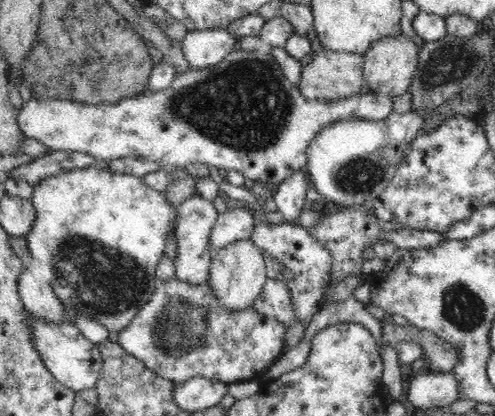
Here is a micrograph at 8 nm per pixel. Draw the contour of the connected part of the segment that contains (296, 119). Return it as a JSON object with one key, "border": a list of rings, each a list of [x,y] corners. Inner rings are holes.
{"border":[[[235,48],[227,57],[224,57],[216,67],[212,67],[211,69],[190,68],[190,70],[176,75],[172,84],[170,84],[168,88],[164,88],[164,90],[150,91],[150,89],[145,89],[144,91],[136,93],[134,96],[124,97],[112,104],[92,105],[86,104],[86,102],[80,103],[71,100],[36,100],[31,98],[29,101],[23,103],[22,108],[18,109],[18,125],[20,125],[24,137],[34,138],[42,142],[42,144],[45,144],[46,147],[49,148],[50,152],[59,150],[85,152],[86,154],[91,154],[94,158],[107,161],[116,160],[116,158],[128,158],[128,156],[130,156],[130,158],[138,158],[138,156],[142,158],[143,156],[143,158],[157,162],[160,168],[162,166],[185,167],[188,166],[188,164],[199,162],[200,164],[208,164],[208,166],[216,166],[216,168],[222,172],[237,170],[246,178],[250,178],[250,180],[279,185],[285,178],[292,176],[297,170],[305,170],[308,146],[310,146],[310,142],[316,138],[321,130],[324,130],[324,127],[344,119],[364,118],[368,120],[384,120],[384,118],[387,118],[388,115],[393,113],[393,97],[394,96],[386,96],[385,94],[377,94],[377,92],[369,92],[365,95],[358,94],[339,101],[311,101],[301,93],[298,85],[294,85],[294,83],[287,78],[287,75],[283,73],[282,68],[277,64],[276,60],[274,60],[274,57],[272,57],[271,51],[252,51]]]}

